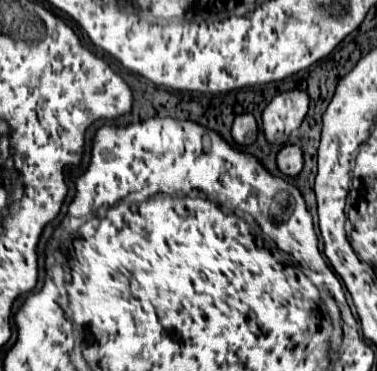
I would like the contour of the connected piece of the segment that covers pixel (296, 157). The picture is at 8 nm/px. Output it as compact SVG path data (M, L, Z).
M284 145L280 151L278 151L278 169L284 173L284 175L298 175L302 171L302 165L304 165L304 155L302 155L302 149L298 145Z

